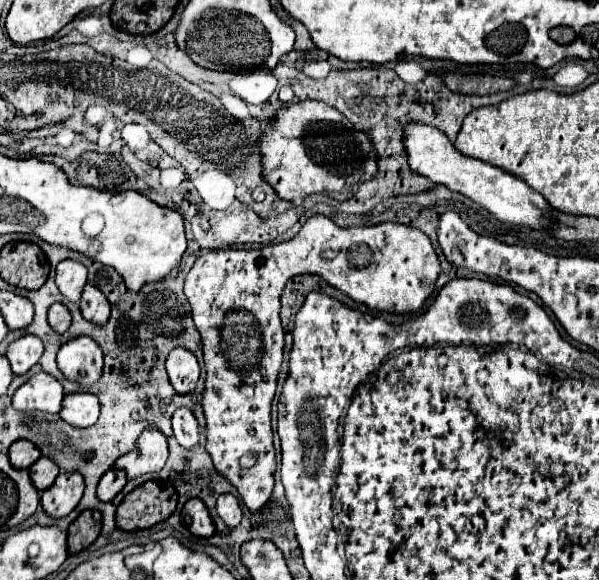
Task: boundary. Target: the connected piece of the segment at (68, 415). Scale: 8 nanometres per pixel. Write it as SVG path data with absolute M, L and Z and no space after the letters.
M69 393L59 413L61 419L73 427L89 427L99 419L99 401L91 393Z

